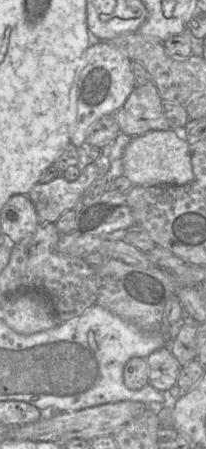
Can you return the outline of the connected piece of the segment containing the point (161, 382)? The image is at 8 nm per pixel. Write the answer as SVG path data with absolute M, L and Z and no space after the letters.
M169 347L152 352L145 360L148 364L149 384L152 387L165 392L177 383L181 367Z

